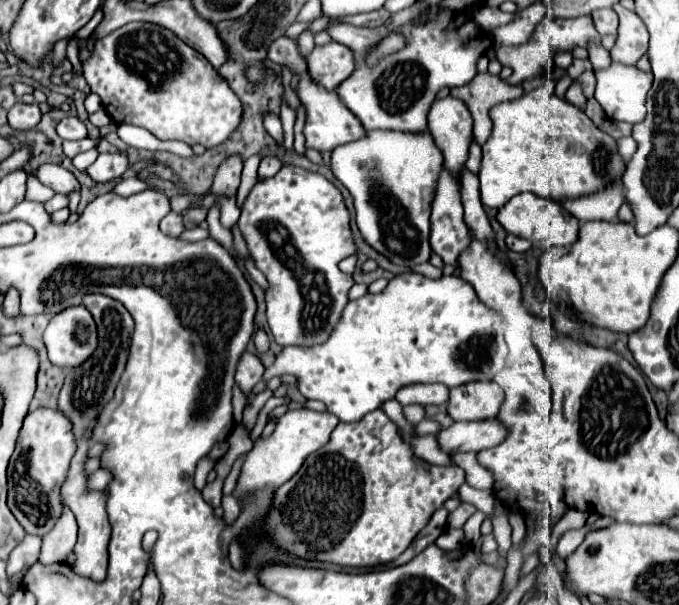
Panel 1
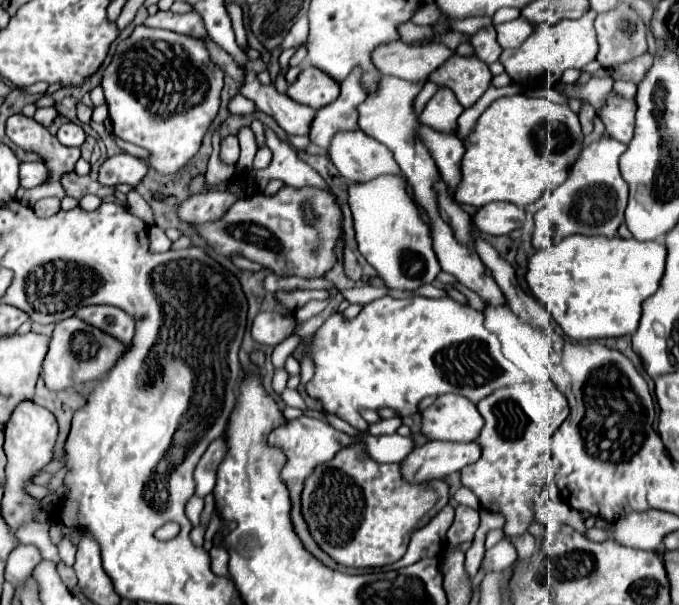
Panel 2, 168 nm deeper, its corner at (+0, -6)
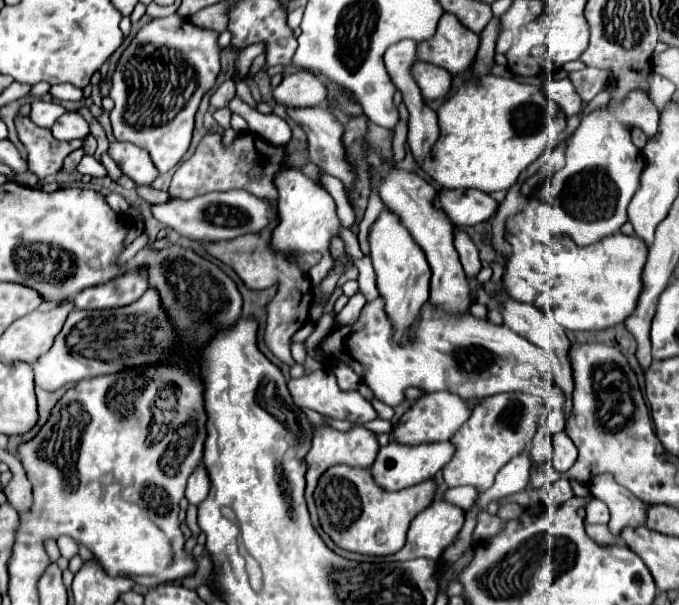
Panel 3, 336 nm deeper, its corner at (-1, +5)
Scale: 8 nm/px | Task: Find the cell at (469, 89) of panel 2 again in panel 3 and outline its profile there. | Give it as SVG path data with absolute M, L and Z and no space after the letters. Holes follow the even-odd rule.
M443 14L441 20L439 20L439 26L437 26L437 34L433 36L433 40L419 42L419 58L429 62L429 64L445 68L451 76L459 76L473 64L475 54L479 50L479 42L481 42L479 36L475 32L467 30L453 14Z

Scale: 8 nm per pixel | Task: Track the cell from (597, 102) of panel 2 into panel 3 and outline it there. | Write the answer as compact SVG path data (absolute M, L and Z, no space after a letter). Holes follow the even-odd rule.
M633 90L626 97L624 102L617 102L617 100L610 101L607 106L599 106L599 108L595 108L591 114L587 114L583 120L581 120L581 126L575 130L575 134L571 136L571 140L569 140L569 144L567 144L567 150L565 150L565 166L553 176L553 180L549 182L549 184L545 184L541 190L539 190L539 200L537 200L537 195L533 195L531 200L531 196L529 197L529 201L527 206L517 214L515 214L511 218L515 218L517 216L517 230L507 230L507 221L505 224L505 240L512 246L512 253L521 252L525 248L533 249L536 246L536 242L545 242L547 238L551 238L551 236L559 236L559 234L569 234L579 246L587 246L587 244L593 244L593 242L597 242L597 240L601 240L601 238L605 238L605 236L611 236L611 234L615 234L615 232L619 232L619 228L627 222L627 204L631 202L631 198L633 198L633 194L637 192L637 188L639 188L639 174L641 174L641 170L643 170L643 158L641 158L641 152L639 152L639 148L631 142L631 132L629 132L629 126L639 126L639 128L643 128L643 132L646 134L648 138L655 135L658 130L658 122L659 122L659 112L657 110L657 106L653 104L653 100L649 98L649 94L645 92L645 90Z

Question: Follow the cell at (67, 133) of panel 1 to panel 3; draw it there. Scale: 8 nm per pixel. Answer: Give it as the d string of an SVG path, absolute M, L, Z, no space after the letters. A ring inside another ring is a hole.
M65 112L51 128L57 140L83 140L89 134L89 124L79 112Z

